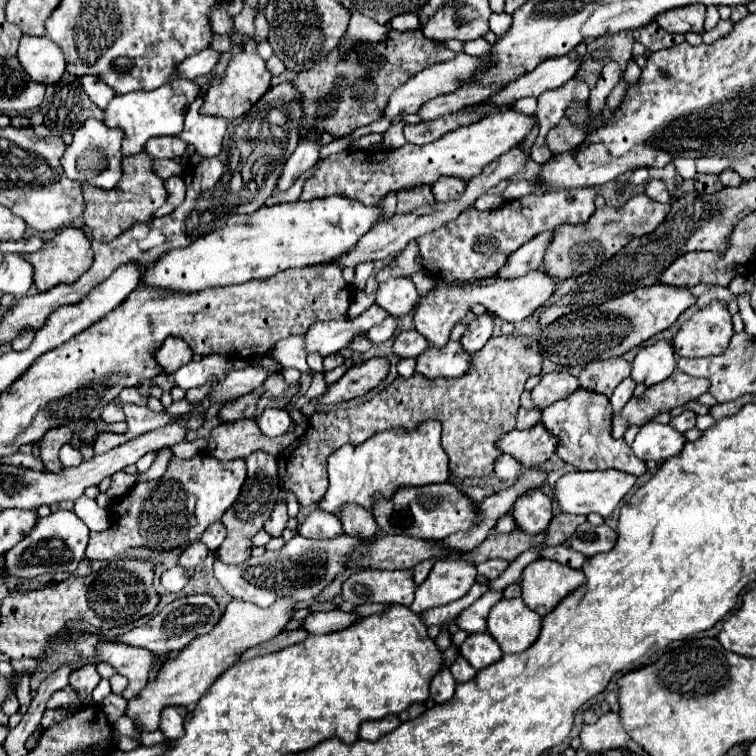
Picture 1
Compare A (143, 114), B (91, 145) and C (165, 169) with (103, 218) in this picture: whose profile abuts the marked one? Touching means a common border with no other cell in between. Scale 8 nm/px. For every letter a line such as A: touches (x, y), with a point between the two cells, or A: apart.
A: touches (133, 155)
B: touches (105, 188)
C: touches (155, 171)

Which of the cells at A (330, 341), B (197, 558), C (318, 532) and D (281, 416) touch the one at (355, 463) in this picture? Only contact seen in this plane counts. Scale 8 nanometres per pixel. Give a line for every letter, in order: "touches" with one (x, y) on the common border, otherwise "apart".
A: apart
B: apart
C: touches (326, 511)
D: apart

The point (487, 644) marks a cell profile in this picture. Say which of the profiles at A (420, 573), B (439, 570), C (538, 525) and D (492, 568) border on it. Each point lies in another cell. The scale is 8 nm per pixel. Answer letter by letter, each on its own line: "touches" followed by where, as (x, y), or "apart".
A: apart
B: apart
C: apart
D: apart

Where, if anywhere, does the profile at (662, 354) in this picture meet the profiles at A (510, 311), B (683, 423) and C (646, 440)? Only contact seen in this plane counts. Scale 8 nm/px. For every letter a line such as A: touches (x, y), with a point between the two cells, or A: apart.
A: apart
B: apart
C: apart

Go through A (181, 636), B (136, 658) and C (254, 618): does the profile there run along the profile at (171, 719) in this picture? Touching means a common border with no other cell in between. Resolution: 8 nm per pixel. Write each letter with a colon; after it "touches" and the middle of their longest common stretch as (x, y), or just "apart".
A: apart
B: apart
C: touches (166, 707)

